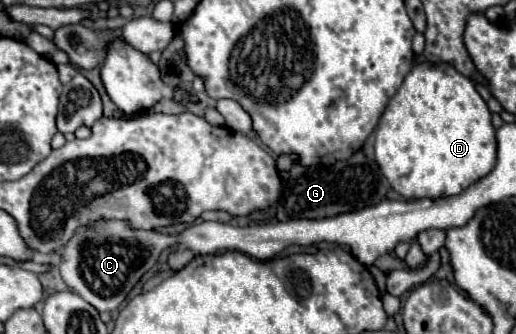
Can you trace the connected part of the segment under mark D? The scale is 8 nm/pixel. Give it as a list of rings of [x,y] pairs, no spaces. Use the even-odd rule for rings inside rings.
[[[417,64],[403,80],[375,128],[375,160],[391,188],[407,198],[447,198],[487,176],[495,166],[495,130],[473,82],[451,64]]]

